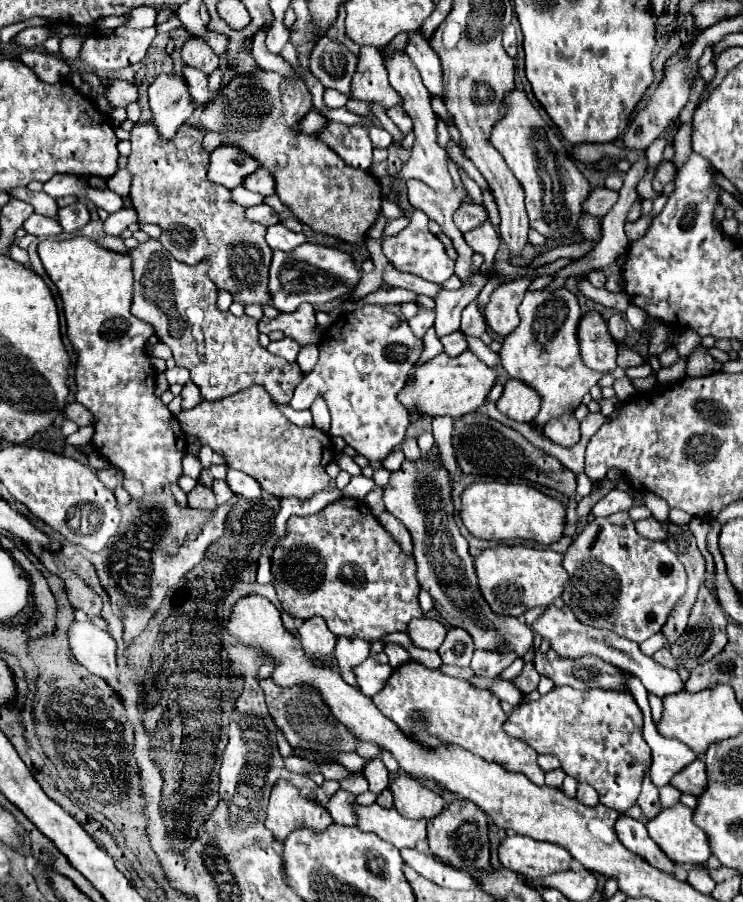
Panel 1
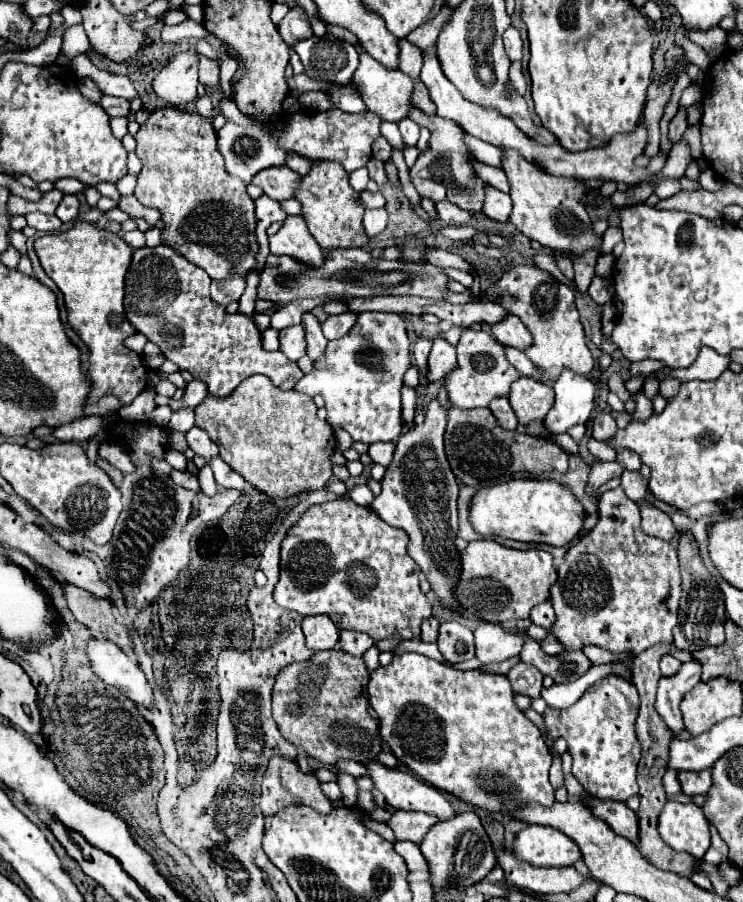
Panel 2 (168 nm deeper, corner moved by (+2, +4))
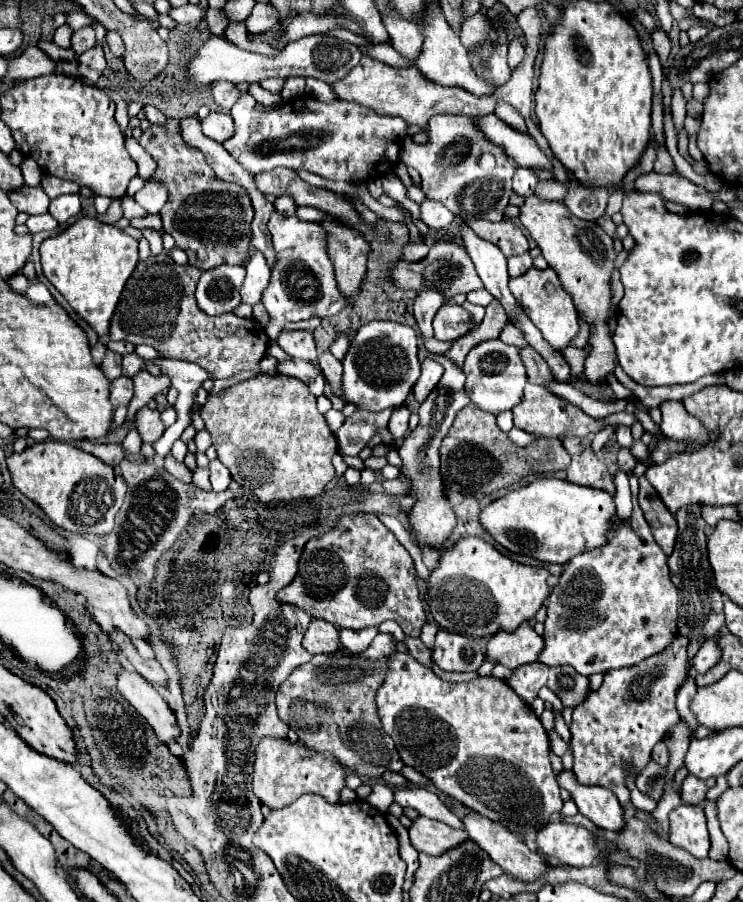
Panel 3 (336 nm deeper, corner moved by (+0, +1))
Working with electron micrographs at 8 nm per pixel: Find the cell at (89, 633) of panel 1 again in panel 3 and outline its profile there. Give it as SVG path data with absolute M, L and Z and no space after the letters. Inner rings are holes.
M122 670L118 674L118 690L138 710L138 714L146 718L162 744L170 744L180 736L180 726L174 712L164 702L160 692L156 692L156 688L138 672Z

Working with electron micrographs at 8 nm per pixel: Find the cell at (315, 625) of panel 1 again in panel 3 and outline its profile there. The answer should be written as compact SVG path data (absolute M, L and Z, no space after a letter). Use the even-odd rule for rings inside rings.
M314 618L304 634L302 644L310 654L332 654L336 648L340 648L338 628L320 618Z

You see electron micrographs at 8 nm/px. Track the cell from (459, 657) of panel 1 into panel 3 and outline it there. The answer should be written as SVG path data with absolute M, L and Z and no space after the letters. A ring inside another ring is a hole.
M438 630L432 660L446 672L470 672L478 670L484 662L484 652L472 636L460 636L454 632Z

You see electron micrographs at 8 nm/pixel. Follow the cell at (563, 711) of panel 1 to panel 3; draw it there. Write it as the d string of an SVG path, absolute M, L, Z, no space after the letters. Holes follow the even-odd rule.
M676 634L660 654L654 654L630 668L608 670L602 686L596 692L590 692L588 700L580 704L580 708L574 708L570 722L570 746L574 752L574 774L580 784L604 786L616 794L622 806L630 804L630 790L624 784L624 766L632 762L636 772L640 772L648 764L652 748L672 726L680 722L676 692L692 670L686 652L688 644L688 636Z

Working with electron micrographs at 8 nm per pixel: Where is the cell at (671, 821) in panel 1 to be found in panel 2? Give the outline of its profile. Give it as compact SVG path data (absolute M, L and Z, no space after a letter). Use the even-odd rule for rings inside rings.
M668 801L658 817L658 833L674 851L686 851L698 859L710 847L710 825L694 803Z

